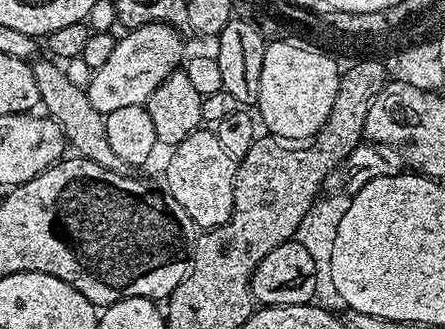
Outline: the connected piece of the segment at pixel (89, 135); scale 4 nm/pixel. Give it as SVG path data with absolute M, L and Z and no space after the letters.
M38 58L33 61L36 74L36 86L40 89L40 104L45 115L55 120L62 133L66 135L66 143L71 149L75 148L77 155L84 160L96 162L96 166L104 166L104 170L110 170L121 176L131 175L131 165L125 164L120 158L116 158L112 146L108 146L106 137L106 117L103 113L93 109L88 102L88 94L85 87L76 81L70 80L61 63L53 59Z

